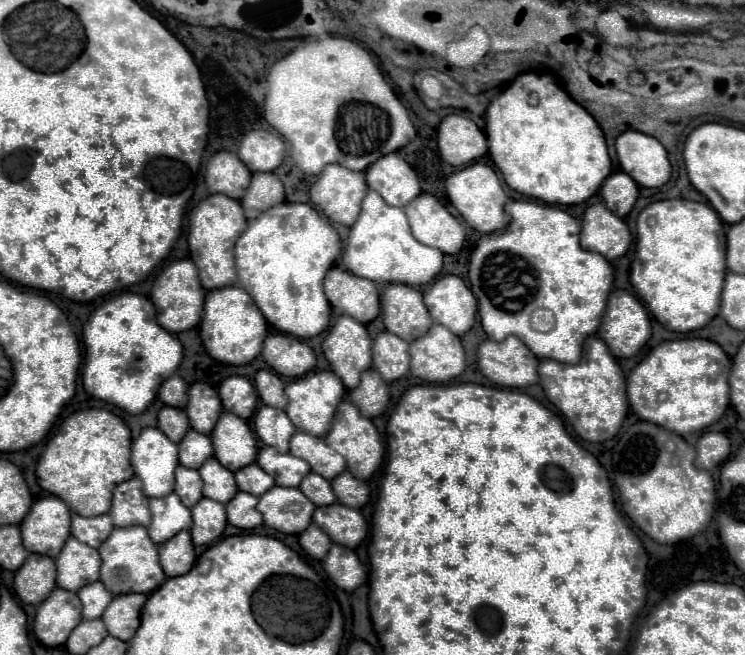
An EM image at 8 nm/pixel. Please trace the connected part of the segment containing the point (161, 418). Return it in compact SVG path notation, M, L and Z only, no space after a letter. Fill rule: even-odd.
M162 407L162 411L158 413L158 427L172 439L172 441L180 441L184 437L184 433L190 429L188 417L184 409L172 409L172 407Z

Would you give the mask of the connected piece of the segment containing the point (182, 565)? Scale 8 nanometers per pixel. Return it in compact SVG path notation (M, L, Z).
M180 531L172 541L158 545L160 551L160 565L168 577L178 577L188 573L194 567L196 553L188 531Z

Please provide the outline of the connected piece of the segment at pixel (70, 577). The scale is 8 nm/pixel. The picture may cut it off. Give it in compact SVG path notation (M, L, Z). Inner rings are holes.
M70 537L56 557L58 577L56 583L62 589L78 591L80 587L98 581L100 573L100 555L96 549L84 545L76 537Z

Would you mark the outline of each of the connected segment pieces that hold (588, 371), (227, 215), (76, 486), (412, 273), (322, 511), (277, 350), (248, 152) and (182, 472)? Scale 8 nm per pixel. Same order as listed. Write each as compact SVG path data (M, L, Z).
M594 335L586 341L590 343L586 345L584 357L581 357L579 363L566 365L560 361L542 359L538 373L546 397L560 409L560 413L572 425L576 435L590 443L602 443L618 433L626 417L626 381L618 361L612 357L612 353L608 353L608 345L604 345L604 341Z
M208 195L200 201L190 213L190 257L200 273L200 283L206 291L220 289L236 283L236 267L234 267L234 243L246 229L246 217L236 199L226 195Z
M106 409L78 411L70 415L60 425L58 433L48 441L36 467L38 483L82 517L108 513L114 487L134 477L134 469L130 465L130 445L130 429L118 415Z
M370 191L362 201L362 213L350 227L350 237L344 249L344 265L350 273L374 283L404 283L426 285L436 279L442 269L442 253L418 243L412 233L404 209L388 205L376 191Z
M340 503L316 507L314 523L320 525L320 529L324 529L324 533L328 533L328 537L334 543L350 549L358 547L368 533L368 525L364 517L356 509Z
M270 333L264 339L262 357L284 377L300 377L316 365L314 351L306 343L284 333Z
M254 129L244 135L238 157L250 171L274 171L284 159L284 141L270 131Z
M178 467L176 469L176 495L184 501L184 505L194 507L196 501L202 499L202 481L196 469Z

